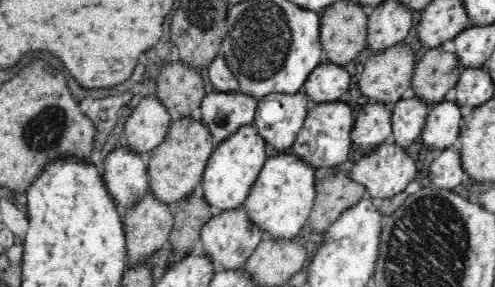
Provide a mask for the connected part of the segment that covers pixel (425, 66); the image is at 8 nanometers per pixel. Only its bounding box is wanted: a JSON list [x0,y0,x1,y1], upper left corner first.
[412,46,462,108]

